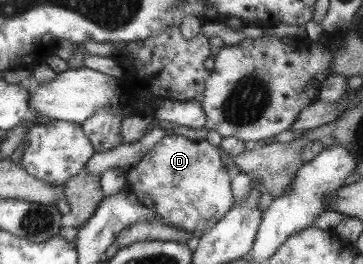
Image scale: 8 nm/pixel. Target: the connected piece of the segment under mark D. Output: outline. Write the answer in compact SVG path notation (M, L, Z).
M173 133L163 136L137 164L132 165L125 172L125 188L133 194L141 206L155 212L163 223L170 227L180 227L187 233L194 231L199 235L223 219L235 204L231 190L229 190L229 174L221 165L219 156L217 147L205 139L191 140Z

